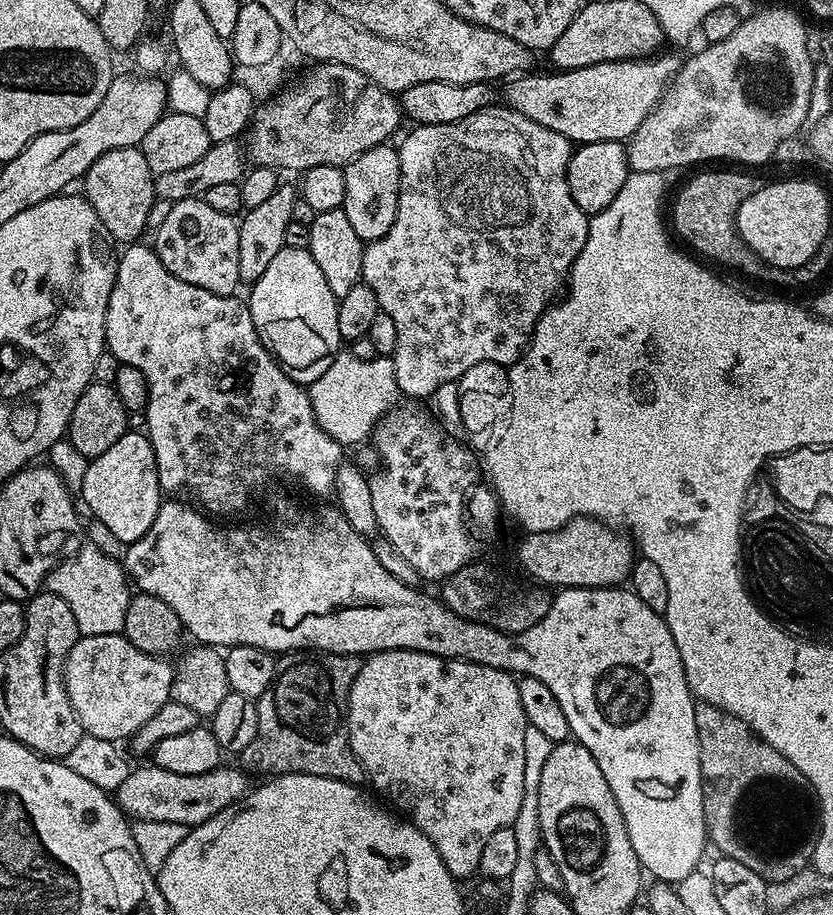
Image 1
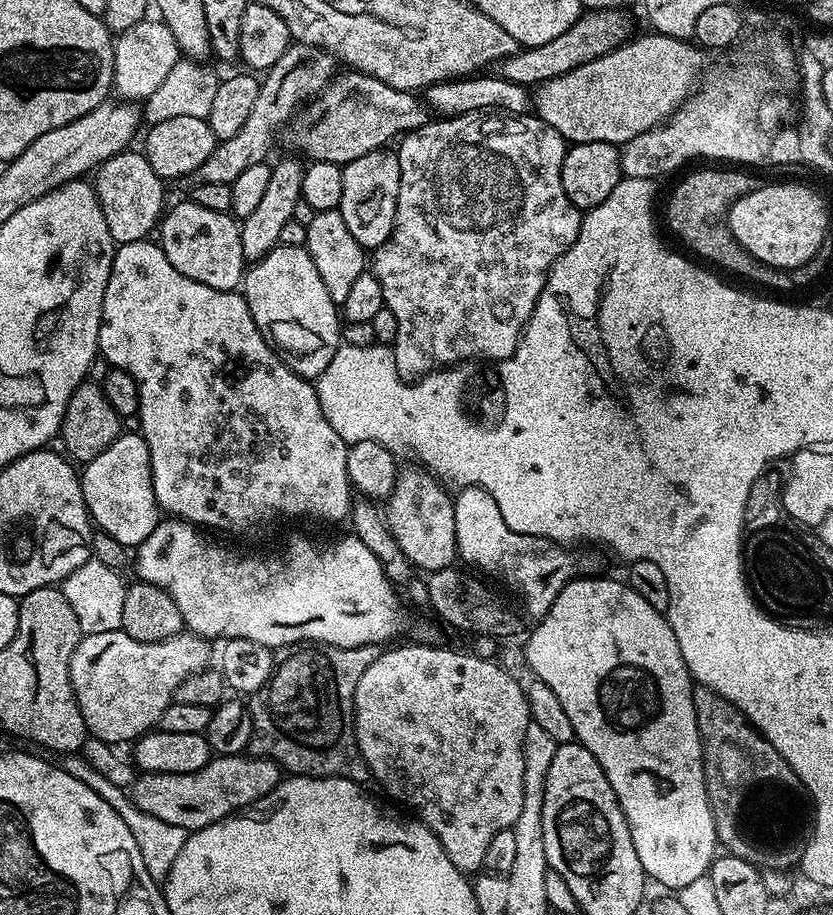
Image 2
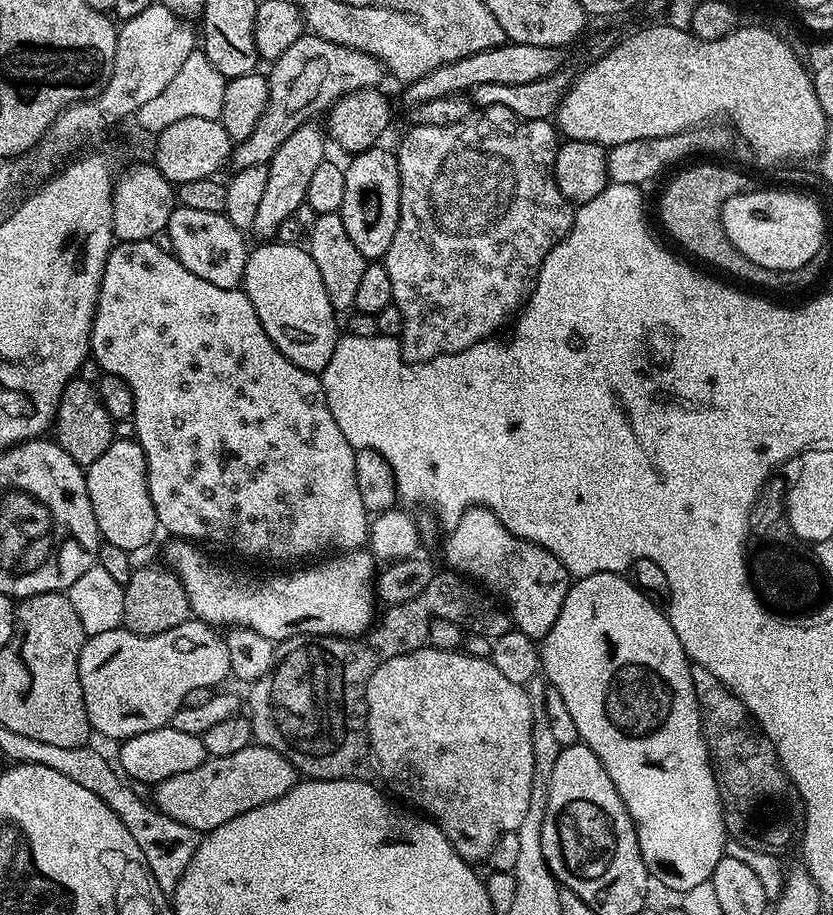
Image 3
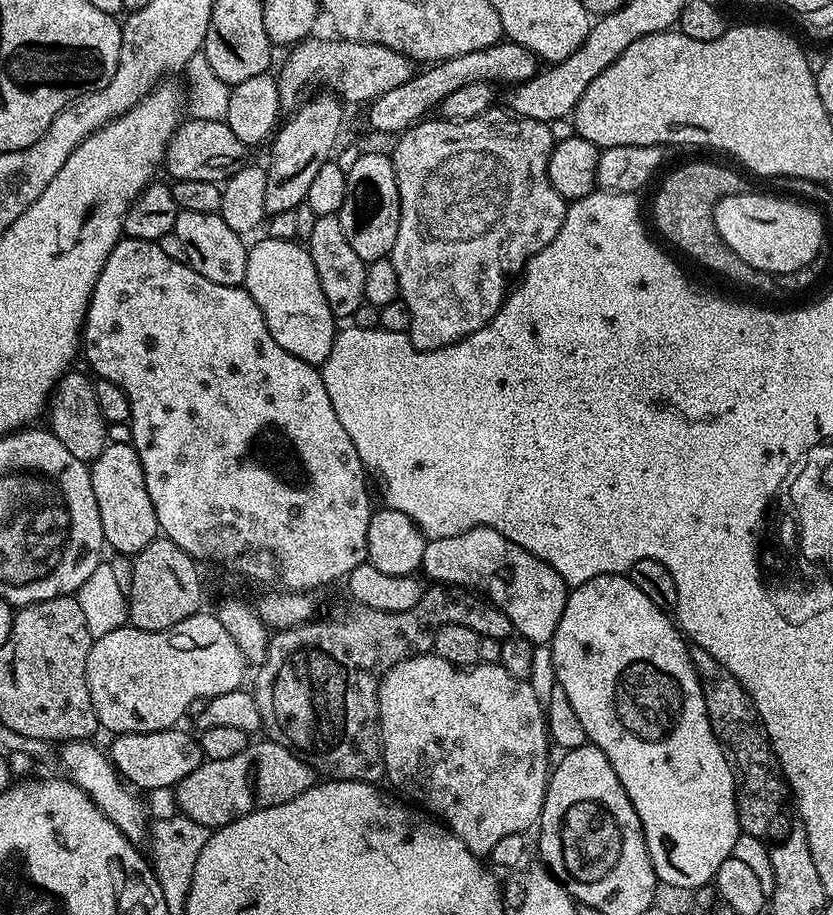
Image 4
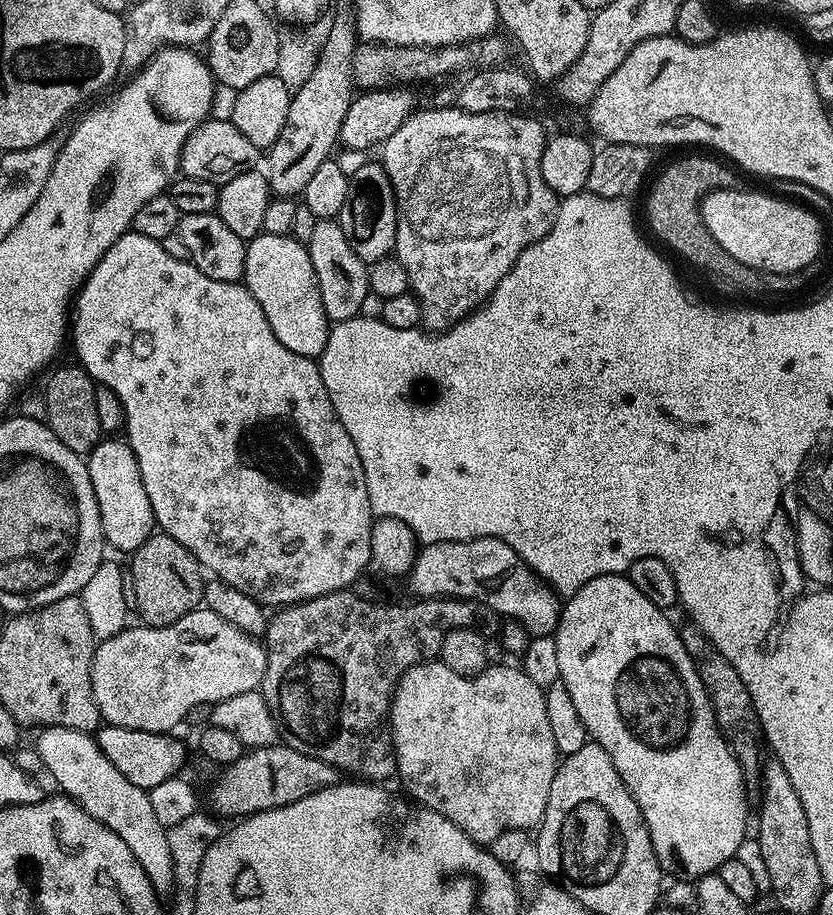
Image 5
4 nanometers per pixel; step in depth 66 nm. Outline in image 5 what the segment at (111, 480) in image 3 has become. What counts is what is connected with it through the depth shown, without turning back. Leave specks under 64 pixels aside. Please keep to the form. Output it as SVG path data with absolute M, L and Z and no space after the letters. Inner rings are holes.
M104 438L97 444L96 449L93 452L89 452L86 457L86 463L88 465L88 473L90 474L90 482L94 486L94 498L98 498L98 510L100 511L100 517L102 518L102 530L104 531L104 538L109 549L117 548L120 552L125 554L131 554L138 550L138 546L142 546L142 542L146 542L146 538L153 535L154 525L156 524L156 516L152 512L150 506L150 498L146 494L146 486L142 486L142 474L138 470L138 458L134 458L134 450L128 445L127 439L124 438Z

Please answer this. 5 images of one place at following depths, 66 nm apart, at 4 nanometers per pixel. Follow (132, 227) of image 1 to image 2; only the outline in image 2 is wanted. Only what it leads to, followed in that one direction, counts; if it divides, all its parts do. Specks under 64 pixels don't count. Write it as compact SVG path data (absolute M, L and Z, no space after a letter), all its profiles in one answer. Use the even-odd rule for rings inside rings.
M125 150L117 156L111 156L94 172L96 197L106 214L106 226L110 230L113 245L116 246L149 239L157 231L166 212L165 181L161 180L158 174L154 174L154 166L150 166L143 151L132 151Z

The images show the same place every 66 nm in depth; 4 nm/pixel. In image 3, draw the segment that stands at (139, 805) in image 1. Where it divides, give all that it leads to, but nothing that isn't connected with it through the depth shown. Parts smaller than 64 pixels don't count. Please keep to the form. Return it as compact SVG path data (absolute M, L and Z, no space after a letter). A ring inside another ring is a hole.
M255 742L247 744L235 754L225 756L209 756L194 770L186 774L174 774L174 778L166 778L161 784L155 785L155 807L162 814L174 818L174 822L182 822L182 826L190 826L198 834L207 834L214 831L218 826L230 822L230 818L238 818L238 814L246 814L246 810L254 810L254 806L262 806L266 802L274 802L282 798L298 782L298 773L295 766L278 750L270 750L266 746Z

